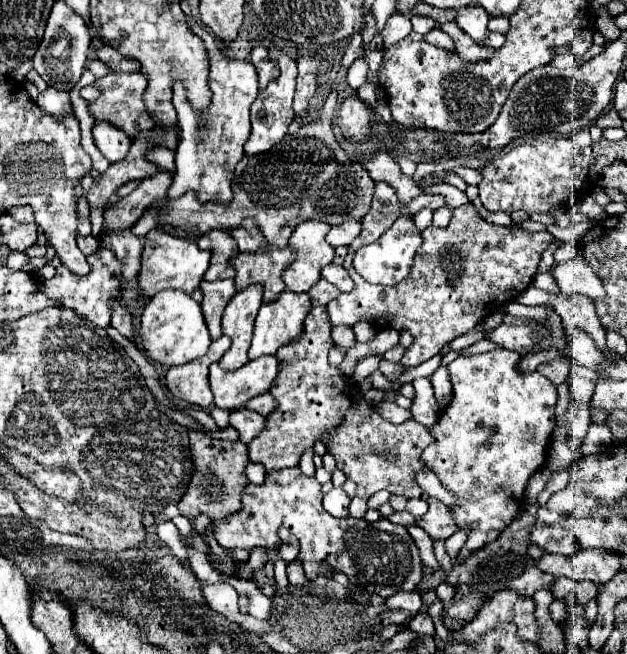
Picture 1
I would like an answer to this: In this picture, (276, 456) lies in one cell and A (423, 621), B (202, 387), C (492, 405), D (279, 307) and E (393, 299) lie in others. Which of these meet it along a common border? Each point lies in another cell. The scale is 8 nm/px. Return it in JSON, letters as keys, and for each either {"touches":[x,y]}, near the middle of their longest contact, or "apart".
{"A":"apart","B":"apart","C":{"touches":[427,446]},"D":{"touches":[303,326]},"E":{"touches":[327,309]}}

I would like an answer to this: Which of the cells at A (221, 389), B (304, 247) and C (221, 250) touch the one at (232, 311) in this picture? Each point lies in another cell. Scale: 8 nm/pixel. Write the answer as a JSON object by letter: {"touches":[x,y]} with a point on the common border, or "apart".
{"A":{"touches":[231,370]},"B":"apart","C":"apart"}

